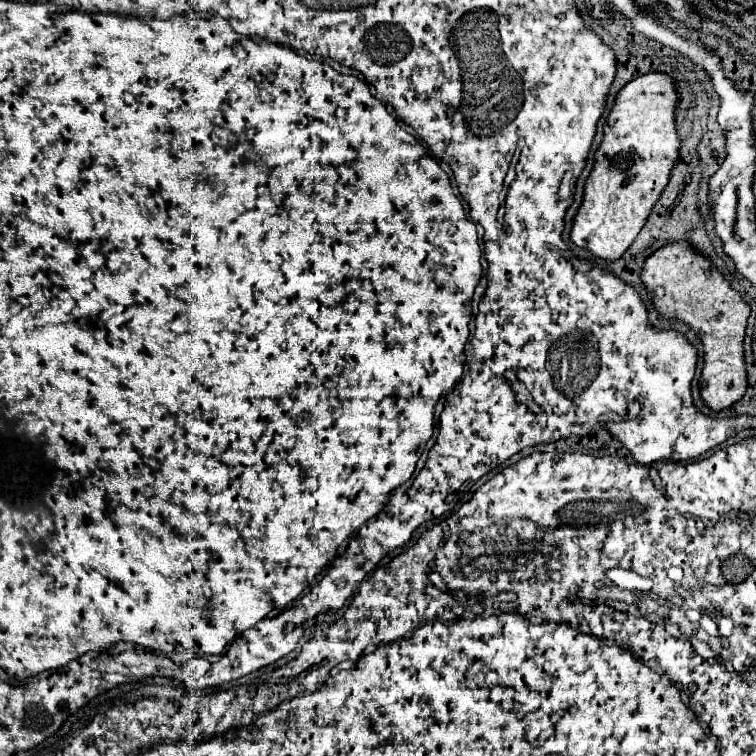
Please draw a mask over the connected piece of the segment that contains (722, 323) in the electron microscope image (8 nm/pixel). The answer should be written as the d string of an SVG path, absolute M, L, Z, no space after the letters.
M674 241L654 251L642 269L642 281L652 295L656 309L664 317L678 317L688 323L704 343L704 371L700 377L700 395L704 403L722 411L744 397L748 387L744 361L744 335L750 317L750 305L730 287L724 275L686 241Z

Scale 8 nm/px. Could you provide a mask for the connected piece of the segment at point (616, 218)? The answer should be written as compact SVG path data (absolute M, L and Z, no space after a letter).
M646 73L624 85L604 125L604 139L596 151L594 169L586 181L584 203L574 217L572 241L596 257L616 261L640 233L680 157L676 111L680 95L666 73Z

